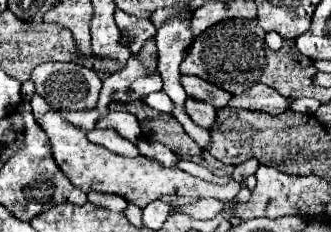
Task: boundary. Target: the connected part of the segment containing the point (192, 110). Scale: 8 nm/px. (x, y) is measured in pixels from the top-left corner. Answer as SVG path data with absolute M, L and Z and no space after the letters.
M186 98L186 112L202 128L210 128L216 118L214 106L210 106L206 102L198 102L196 98Z

